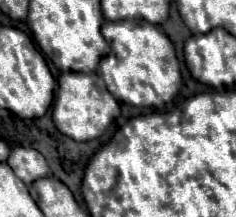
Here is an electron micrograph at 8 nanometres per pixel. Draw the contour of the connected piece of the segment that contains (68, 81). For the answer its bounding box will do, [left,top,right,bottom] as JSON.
[52,72,120,140]

